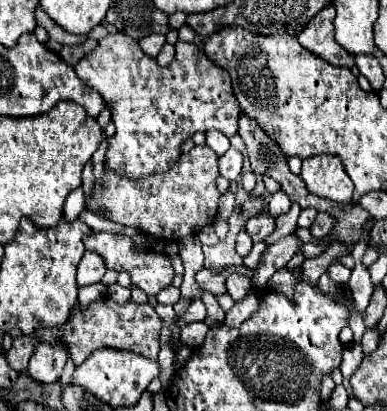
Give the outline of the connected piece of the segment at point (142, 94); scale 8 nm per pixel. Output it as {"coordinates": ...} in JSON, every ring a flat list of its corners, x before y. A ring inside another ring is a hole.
{"coordinates":[[114,33,104,37,94,51,86,53,74,69,82,83,96,89,102,95,104,103,112,107,112,121,116,125,116,133,108,137,108,151,104,157,106,171,114,171,114,163,122,163,124,177,138,179,148,177,150,173,162,173,170,169,174,161,178,161,178,157,182,155,182,143,194,133,210,129,218,129,226,137,238,133,240,109,232,93,230,75,220,65,214,65,214,61,210,61,206,53,194,43,178,41,174,61,168,67,160,67,154,57,146,57,146,53,142,53,140,45,132,37,126,37,124,33]]}

